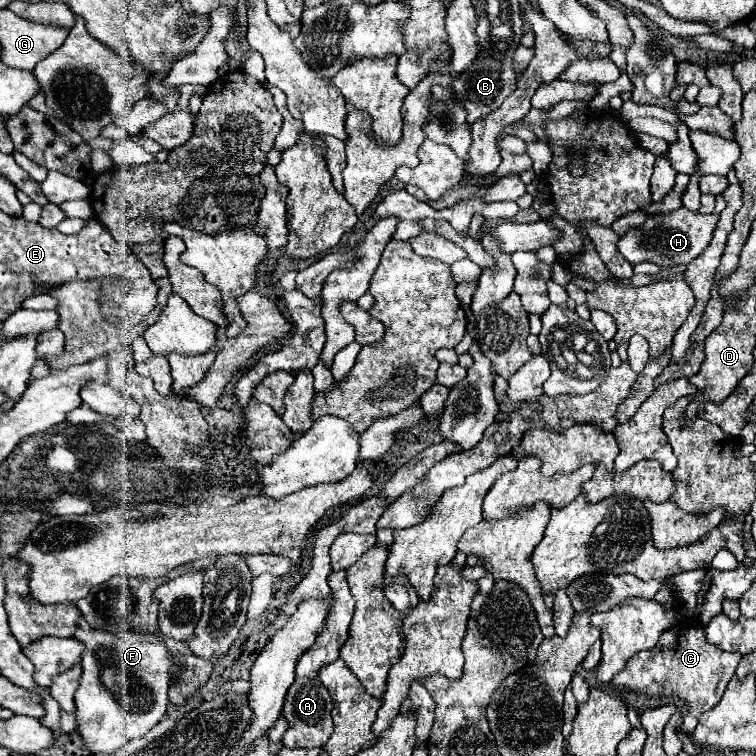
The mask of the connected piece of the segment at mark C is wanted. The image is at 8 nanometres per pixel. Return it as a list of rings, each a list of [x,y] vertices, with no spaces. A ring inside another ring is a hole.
[[[701,624],[677,626],[659,638],[659,642],[645,652],[639,652],[633,660],[627,662],[625,670],[617,674],[611,684],[619,690],[641,692],[645,696],[675,696],[685,702],[681,730],[687,734],[695,732],[697,718],[711,710],[723,696],[729,680],[735,674],[735,668],[741,660],[739,652],[723,652],[717,646],[709,644]]]

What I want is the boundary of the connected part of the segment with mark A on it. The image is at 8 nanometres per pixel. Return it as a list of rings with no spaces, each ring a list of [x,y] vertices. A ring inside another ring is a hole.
[[[297,678],[287,692],[285,706],[283,706],[283,716],[289,722],[289,728],[283,734],[283,744],[287,748],[319,748],[319,746],[323,746],[333,732],[331,708],[333,708],[333,704],[331,704],[329,692],[321,684],[319,678],[313,678],[313,680]]]

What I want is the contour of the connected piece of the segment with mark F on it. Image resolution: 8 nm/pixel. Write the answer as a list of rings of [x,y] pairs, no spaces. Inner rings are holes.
[[[79,618],[75,638],[87,644],[81,666],[83,676],[79,690],[75,692],[77,724],[91,752],[115,752],[129,740],[143,738],[169,708],[169,686],[173,682],[175,658],[161,642],[159,634],[151,632],[123,632],[111,634],[93,630],[83,618]]]

